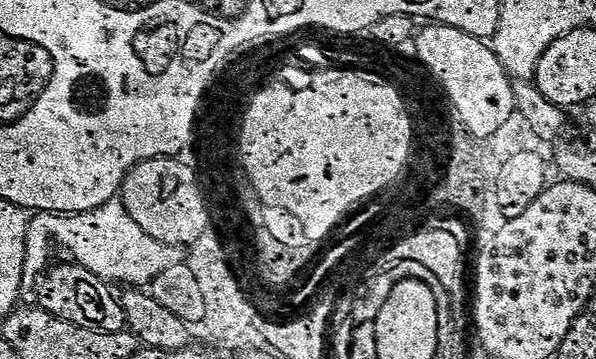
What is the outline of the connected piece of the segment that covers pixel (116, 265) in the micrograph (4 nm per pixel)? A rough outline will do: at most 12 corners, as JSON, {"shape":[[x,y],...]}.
{"shape":[[112,200],[84,214],[36,213],[27,254],[51,238],[102,280],[143,288],[176,265]]}

